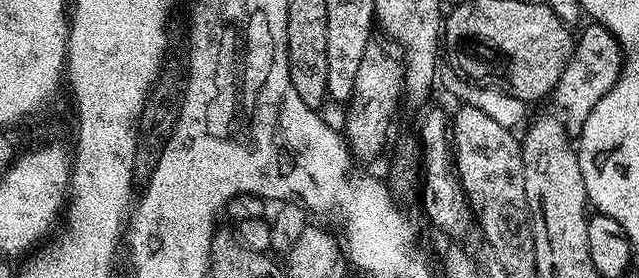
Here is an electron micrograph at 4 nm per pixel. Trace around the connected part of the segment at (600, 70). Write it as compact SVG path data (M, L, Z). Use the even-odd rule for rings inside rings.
M587 24L583 31L578 31L575 52L571 55L569 64L565 64L565 72L561 72L559 82L553 91L555 106L559 110L567 110L569 117L575 124L582 123L589 116L589 112L613 88L623 70L623 51L619 48L619 42L598 24Z

